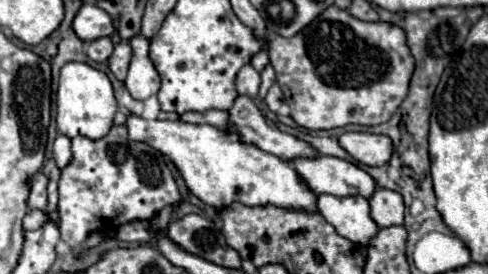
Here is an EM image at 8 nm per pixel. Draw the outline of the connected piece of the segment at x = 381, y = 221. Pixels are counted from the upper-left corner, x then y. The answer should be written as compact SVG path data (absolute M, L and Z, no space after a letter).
M375 189L369 197L371 217L379 227L403 225L403 197L397 191L389 189Z

